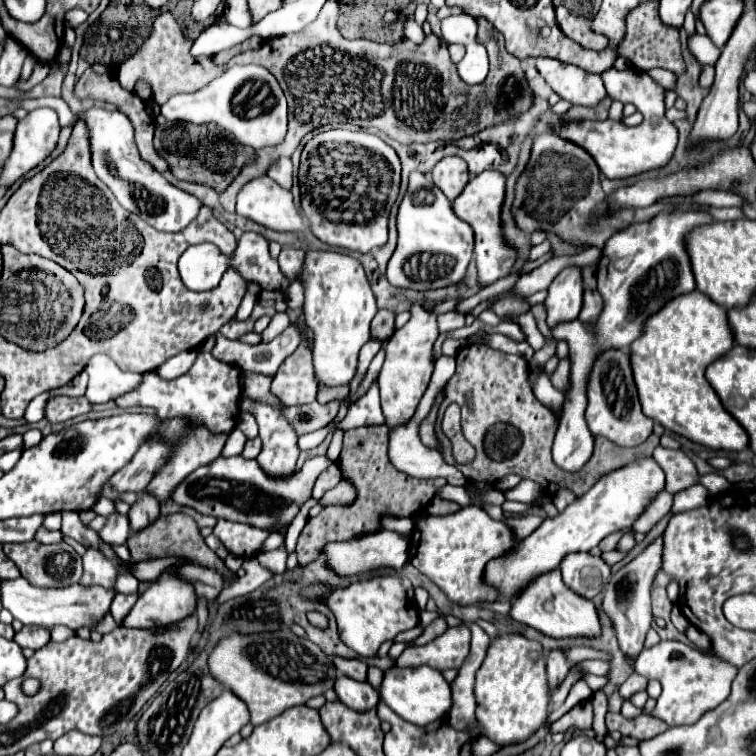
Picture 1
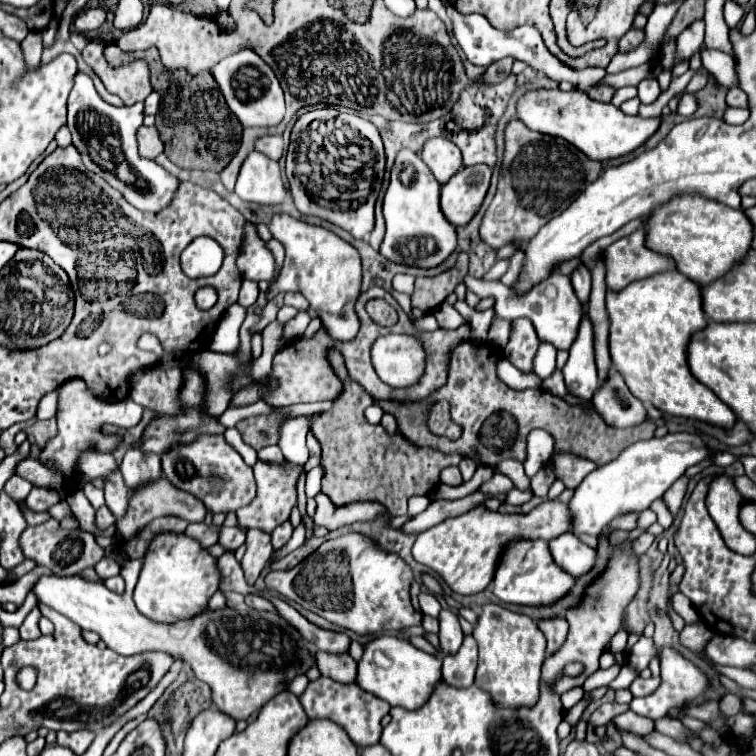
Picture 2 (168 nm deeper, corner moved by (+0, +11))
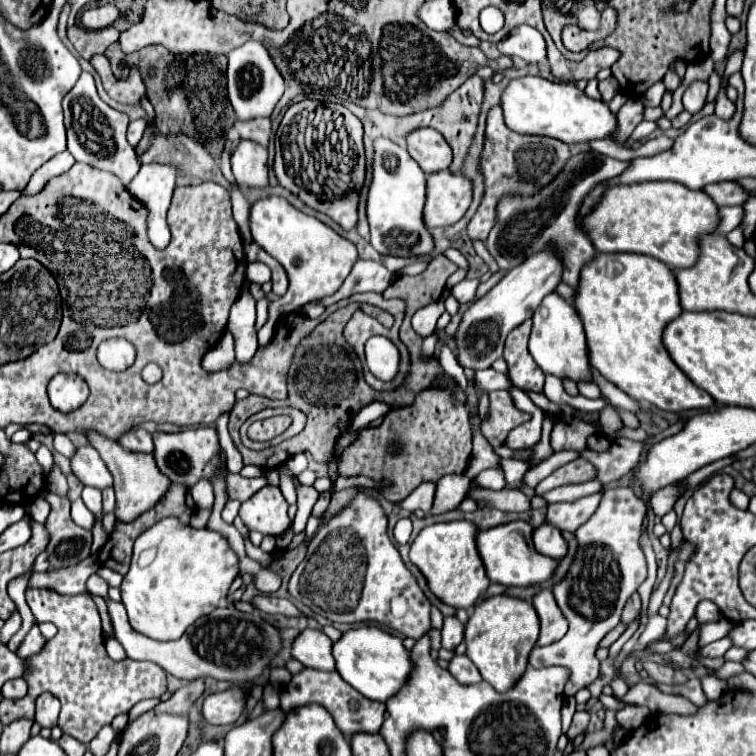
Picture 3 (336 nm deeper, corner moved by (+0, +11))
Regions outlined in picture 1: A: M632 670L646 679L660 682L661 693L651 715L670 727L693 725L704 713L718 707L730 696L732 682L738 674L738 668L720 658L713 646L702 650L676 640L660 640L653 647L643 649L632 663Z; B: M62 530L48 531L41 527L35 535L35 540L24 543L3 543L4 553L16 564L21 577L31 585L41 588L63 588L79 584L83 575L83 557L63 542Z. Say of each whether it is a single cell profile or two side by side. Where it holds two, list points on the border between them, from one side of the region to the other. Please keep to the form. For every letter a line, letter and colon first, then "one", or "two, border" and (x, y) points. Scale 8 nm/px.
A: one
B: two, border (34, 540), (45, 543), (62, 542)

